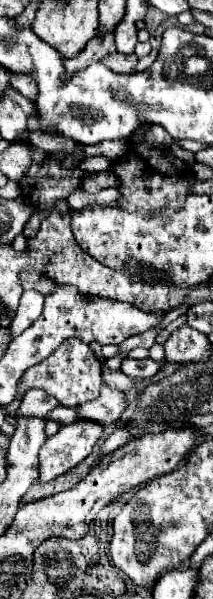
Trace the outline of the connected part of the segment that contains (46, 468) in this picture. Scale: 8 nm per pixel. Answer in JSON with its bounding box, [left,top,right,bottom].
[38,420,104,482]

